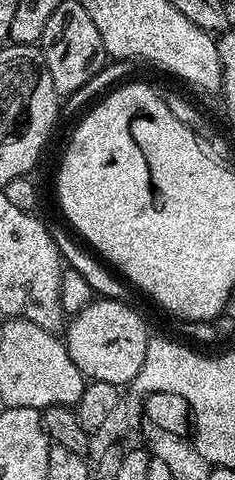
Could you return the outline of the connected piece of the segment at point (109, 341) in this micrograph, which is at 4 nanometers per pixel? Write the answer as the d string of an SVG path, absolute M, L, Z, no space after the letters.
M93 299L81 313L67 322L68 354L88 381L101 381L117 387L131 386L138 371L142 371L150 330L147 323L126 304L123 300Z

